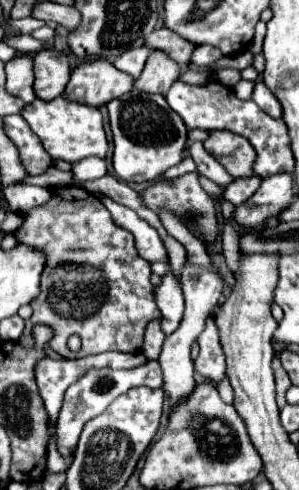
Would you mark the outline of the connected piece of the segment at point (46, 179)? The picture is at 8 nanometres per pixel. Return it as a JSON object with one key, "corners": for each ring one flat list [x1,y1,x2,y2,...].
{"corners":[[51,167,41,175,33,177,29,176,20,182,41,187,56,186,61,184,70,185,72,182,72,173,71,171,61,171,55,167]]}

